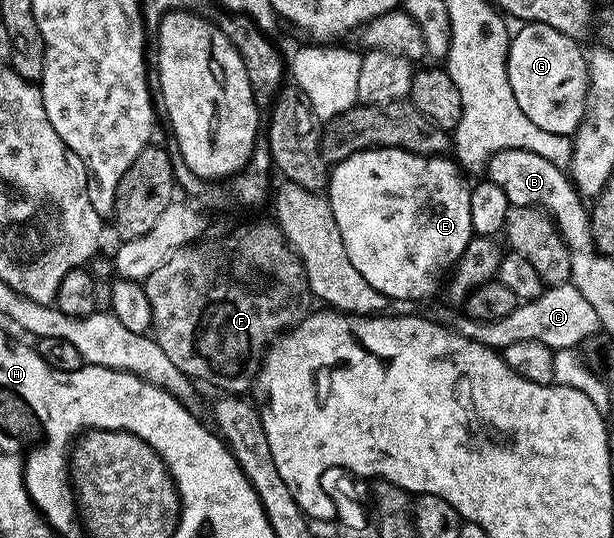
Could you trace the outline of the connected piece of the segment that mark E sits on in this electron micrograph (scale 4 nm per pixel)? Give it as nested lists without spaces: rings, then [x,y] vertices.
[[[370,148],[334,165],[329,176],[329,201],[333,218],[337,218],[337,230],[343,235],[345,254],[361,270],[361,278],[373,290],[385,294],[388,301],[423,300],[433,295],[459,263],[465,246],[473,238],[469,218],[471,188],[462,175],[454,159],[422,156],[403,148]]]

